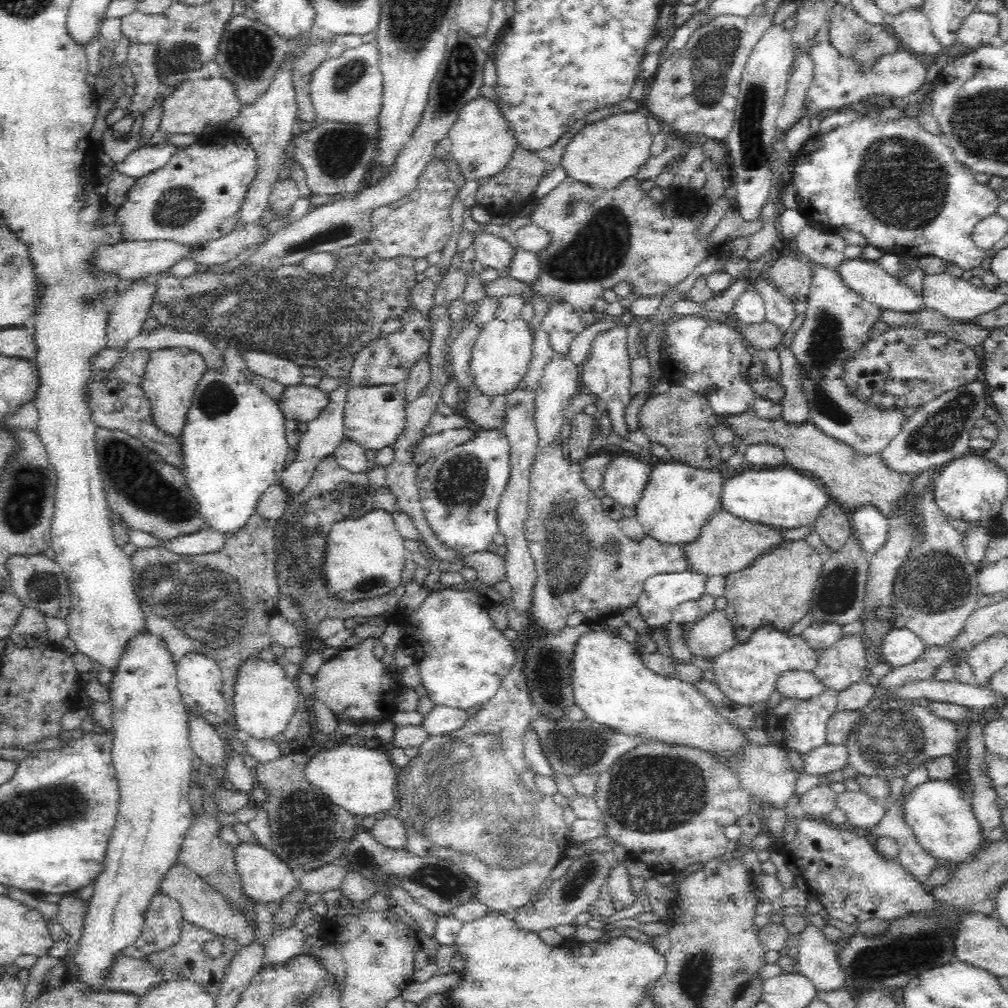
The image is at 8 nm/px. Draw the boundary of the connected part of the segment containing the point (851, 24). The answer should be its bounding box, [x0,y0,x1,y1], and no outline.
[828,3,902,67]

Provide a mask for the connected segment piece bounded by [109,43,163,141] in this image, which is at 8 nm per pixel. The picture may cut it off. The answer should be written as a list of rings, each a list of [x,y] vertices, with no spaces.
[[[158,43],[130,44],[125,62],[135,78],[134,95],[127,115],[109,126],[112,140],[125,141],[131,135],[130,130],[136,118],[146,114],[151,108],[152,101],[163,91],[160,75],[156,71],[158,52]]]

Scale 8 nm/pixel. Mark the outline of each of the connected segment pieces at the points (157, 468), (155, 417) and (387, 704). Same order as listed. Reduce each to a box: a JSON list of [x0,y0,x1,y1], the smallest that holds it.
[[95,428,209,541],[138,348,206,440],[314,640,405,726]]

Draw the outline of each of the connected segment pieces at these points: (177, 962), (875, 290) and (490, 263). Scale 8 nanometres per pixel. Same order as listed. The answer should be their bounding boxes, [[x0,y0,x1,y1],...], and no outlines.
[[146,919,240,996],[840,259,925,314],[472,231,516,278]]

